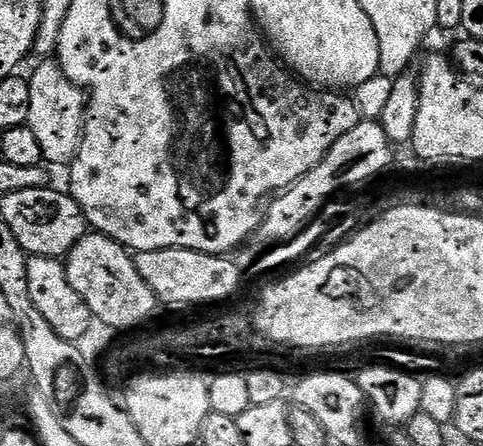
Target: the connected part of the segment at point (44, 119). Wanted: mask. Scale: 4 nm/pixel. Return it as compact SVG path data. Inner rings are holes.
M40 63L44 64L38 65L28 80L30 114L27 126L30 130L34 130L34 138L38 138L38 146L42 146L44 160L49 165L64 164L64 166L68 166L78 154L80 139L84 133L86 92L64 73L59 63Z

